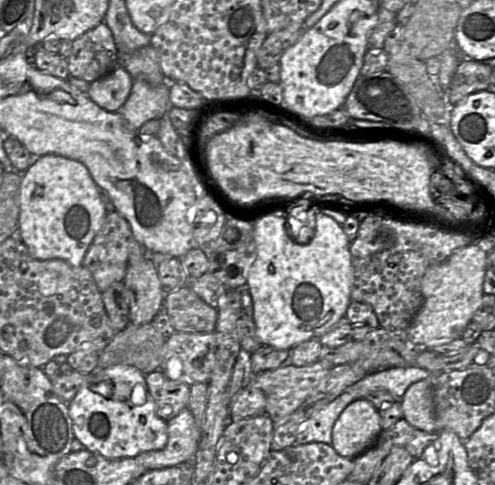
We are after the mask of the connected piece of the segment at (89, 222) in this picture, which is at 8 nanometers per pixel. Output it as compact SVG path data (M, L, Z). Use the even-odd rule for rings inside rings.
M54 154L36 157L21 176L19 190L18 228L30 256L37 260L62 259L71 266L81 266L107 213L99 188L77 160Z

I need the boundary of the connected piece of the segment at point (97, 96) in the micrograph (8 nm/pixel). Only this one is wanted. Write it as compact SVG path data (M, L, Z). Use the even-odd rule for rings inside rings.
M116 66L105 76L90 83L87 96L108 112L118 112L126 102L133 78L121 66Z

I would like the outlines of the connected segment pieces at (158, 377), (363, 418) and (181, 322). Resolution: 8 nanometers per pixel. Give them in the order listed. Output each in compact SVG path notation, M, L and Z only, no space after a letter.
M161 371L147 374L145 382L155 401L157 416L166 422L188 407L189 385L168 380Z
M366 399L355 400L340 414L332 430L332 447L342 457L355 459L373 445L382 431L379 410Z
M188 285L165 294L163 308L176 332L209 333L215 329L217 309L203 301Z

